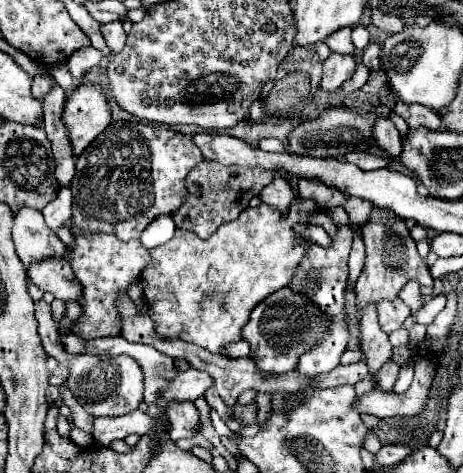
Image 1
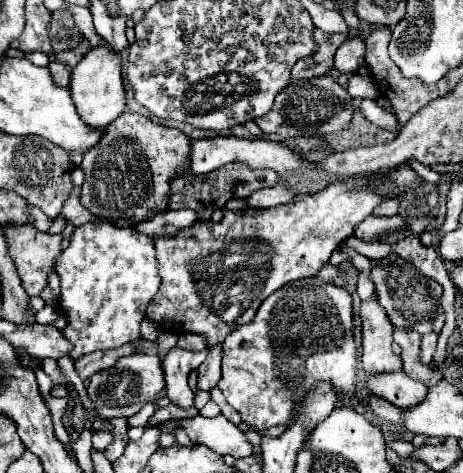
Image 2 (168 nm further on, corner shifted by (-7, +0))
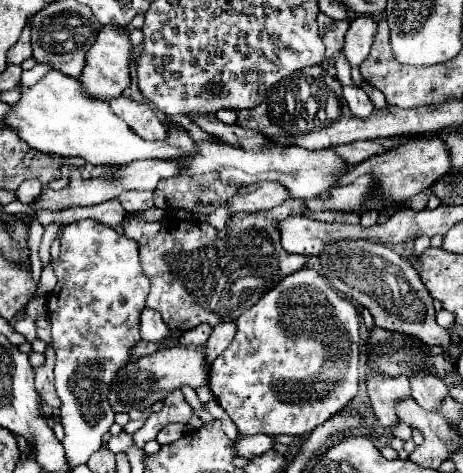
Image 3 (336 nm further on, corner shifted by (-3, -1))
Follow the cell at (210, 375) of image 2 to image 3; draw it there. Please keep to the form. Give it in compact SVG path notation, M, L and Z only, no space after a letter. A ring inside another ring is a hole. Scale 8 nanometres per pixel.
M220 322L218 326L214 326L208 342L206 342L206 358L208 358L208 364L218 356L222 354L224 346L230 346L230 342L234 340L234 334L236 334L236 322Z

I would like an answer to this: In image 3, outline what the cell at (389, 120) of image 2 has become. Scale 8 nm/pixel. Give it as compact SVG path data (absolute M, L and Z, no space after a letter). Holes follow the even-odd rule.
M342 86L342 94L344 94L344 100L348 102L350 110L356 116L368 116L368 114L372 114L374 106L372 106L368 94L360 86Z

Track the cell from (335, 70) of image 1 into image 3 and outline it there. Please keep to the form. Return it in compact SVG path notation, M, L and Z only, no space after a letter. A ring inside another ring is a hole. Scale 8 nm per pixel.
M356 16L350 22L350 28L346 32L346 44L344 44L342 52L346 54L346 60L352 66L352 82L356 86L364 84L364 78L362 78L358 68L360 68L360 64L366 60L366 56L370 52L376 30L378 30L378 24L376 24L374 16Z

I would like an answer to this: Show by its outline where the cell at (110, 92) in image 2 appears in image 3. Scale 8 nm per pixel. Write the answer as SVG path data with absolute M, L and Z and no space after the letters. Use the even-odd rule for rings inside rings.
M114 24L104 26L98 32L94 46L88 50L84 72L78 78L84 84L84 92L88 92L90 96L100 96L100 100L110 100L112 96L124 94L124 90L130 86L130 60L132 60L132 42L126 30L120 30Z

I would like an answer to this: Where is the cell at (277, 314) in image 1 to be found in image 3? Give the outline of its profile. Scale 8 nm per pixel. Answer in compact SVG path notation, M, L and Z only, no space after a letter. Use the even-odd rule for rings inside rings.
M300 268L292 272L292 276L284 276L270 292L266 292L256 306L248 308L238 320L238 332L232 340L232 344L212 362L210 372L210 390L216 398L216 402L226 410L226 414L236 424L240 436L254 436L254 434L288 434L288 436L302 436L306 432L312 432L316 426L324 424L330 416L340 412L358 392L358 360L360 360L360 332L358 332L358 314L354 304L346 296L338 296L336 290L328 286L324 276L320 276L312 268Z

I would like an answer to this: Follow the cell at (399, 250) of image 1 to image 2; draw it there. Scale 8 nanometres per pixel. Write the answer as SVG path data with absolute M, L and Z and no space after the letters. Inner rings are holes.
M376 293L362 301L360 305L360 319L362 319L362 365L366 373L384 373L384 371L398 371L402 369L402 359L392 353L392 323L384 307L380 307Z

